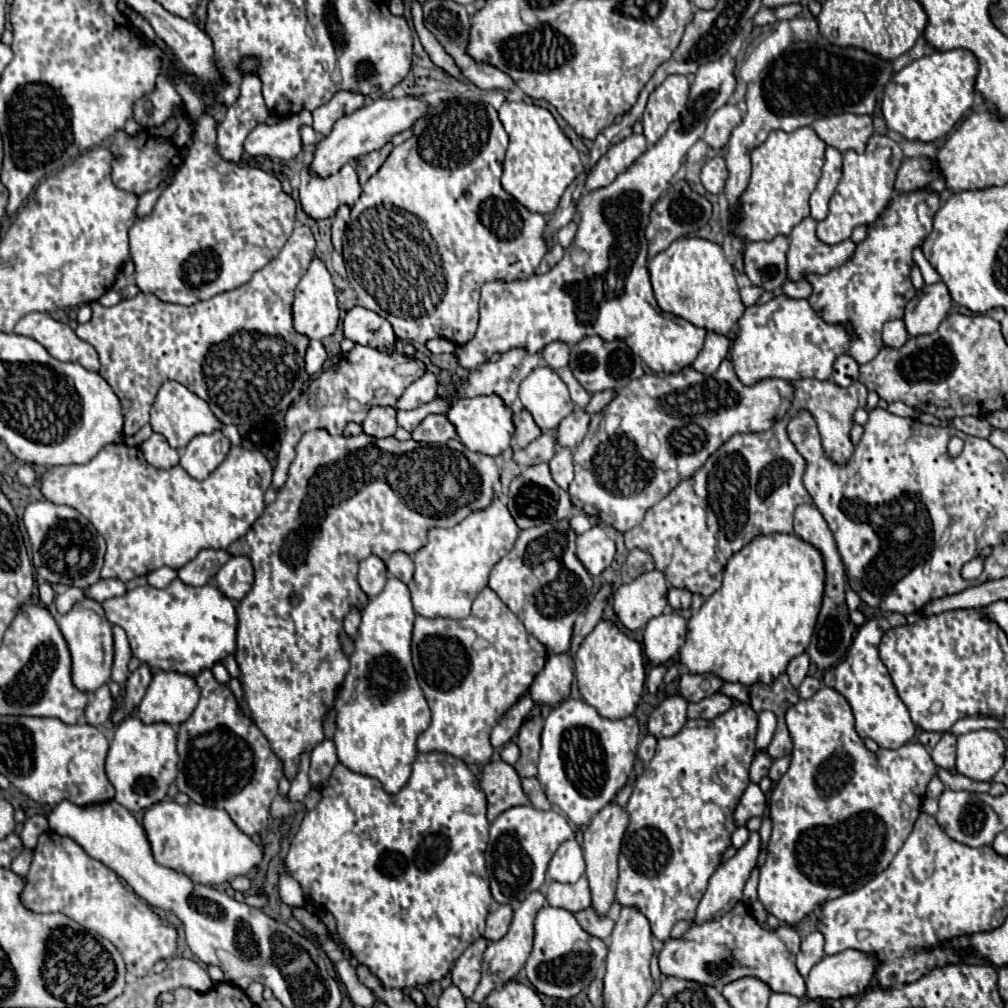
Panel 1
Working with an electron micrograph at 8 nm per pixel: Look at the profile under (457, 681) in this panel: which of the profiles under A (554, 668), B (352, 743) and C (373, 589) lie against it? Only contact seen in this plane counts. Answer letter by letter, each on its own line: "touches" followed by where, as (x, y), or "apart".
A: touches (538, 673)
B: touches (419, 685)
C: apart

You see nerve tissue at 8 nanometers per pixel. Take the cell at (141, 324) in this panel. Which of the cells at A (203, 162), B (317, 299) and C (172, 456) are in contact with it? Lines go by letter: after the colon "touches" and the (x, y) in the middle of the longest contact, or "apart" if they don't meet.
A: touches (225, 290)
B: touches (293, 300)
C: touches (147, 438)

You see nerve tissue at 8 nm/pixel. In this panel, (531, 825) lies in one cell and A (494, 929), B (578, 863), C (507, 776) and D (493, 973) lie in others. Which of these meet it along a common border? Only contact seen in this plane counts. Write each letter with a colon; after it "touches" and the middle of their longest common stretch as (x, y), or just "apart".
A: touches (505, 905)
B: touches (554, 854)
C: touches (508, 809)
D: touches (527, 896)

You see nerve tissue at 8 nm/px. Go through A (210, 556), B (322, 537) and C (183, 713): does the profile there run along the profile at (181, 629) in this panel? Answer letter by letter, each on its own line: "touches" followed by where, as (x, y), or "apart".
A: touches (191, 584)
B: touches (236, 627)
C: touches (174, 671)

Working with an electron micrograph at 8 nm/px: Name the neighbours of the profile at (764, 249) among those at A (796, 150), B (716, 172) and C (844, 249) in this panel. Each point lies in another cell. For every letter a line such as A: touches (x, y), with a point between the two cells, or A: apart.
A: touches (767, 240)
B: apart
C: touches (786, 258)

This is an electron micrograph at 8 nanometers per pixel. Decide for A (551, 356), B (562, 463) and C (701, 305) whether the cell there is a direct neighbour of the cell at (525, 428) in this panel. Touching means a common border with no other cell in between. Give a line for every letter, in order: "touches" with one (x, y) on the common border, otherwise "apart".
A: apart
B: apart
C: apart

